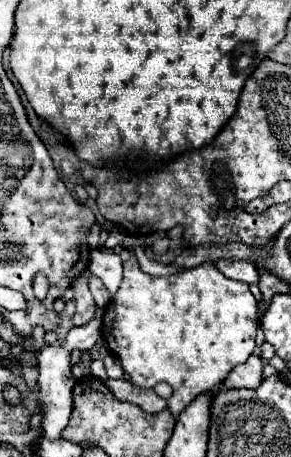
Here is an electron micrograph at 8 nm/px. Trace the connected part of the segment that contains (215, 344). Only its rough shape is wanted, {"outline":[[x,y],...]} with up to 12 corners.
{"outline":[[130,257],[102,335],[178,417],[256,347],[250,285]]}

